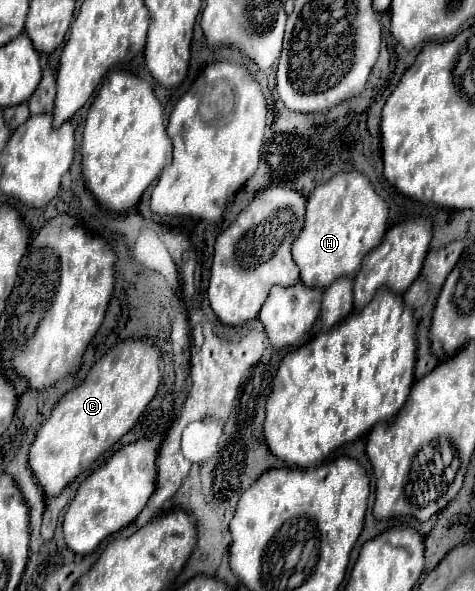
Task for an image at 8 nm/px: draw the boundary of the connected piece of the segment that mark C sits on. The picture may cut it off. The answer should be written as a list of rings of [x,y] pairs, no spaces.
[[[124,340],[108,350],[88,372],[86,380],[64,394],[50,418],[40,426],[30,446],[30,468],[46,496],[58,496],[66,484],[88,470],[92,462],[132,430],[162,384],[160,352],[144,340]]]

